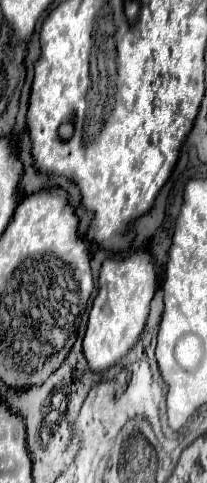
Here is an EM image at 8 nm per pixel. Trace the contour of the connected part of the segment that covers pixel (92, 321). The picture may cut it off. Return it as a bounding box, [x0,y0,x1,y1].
[83,250,157,372]

